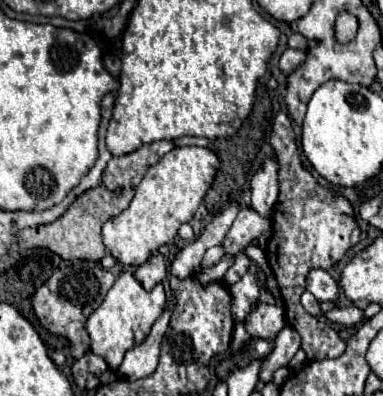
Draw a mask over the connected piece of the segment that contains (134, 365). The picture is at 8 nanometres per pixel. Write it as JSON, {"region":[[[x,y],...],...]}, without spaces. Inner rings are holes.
{"region":[[[167,306],[163,316],[153,324],[149,336],[145,338],[145,342],[141,342],[139,346],[131,348],[121,366],[117,368],[117,372],[127,378],[127,380],[139,380],[139,378],[145,378],[149,374],[155,372],[157,364],[159,364],[159,344],[161,344],[161,338],[169,326],[169,318],[171,318],[171,310],[173,306]]]}

